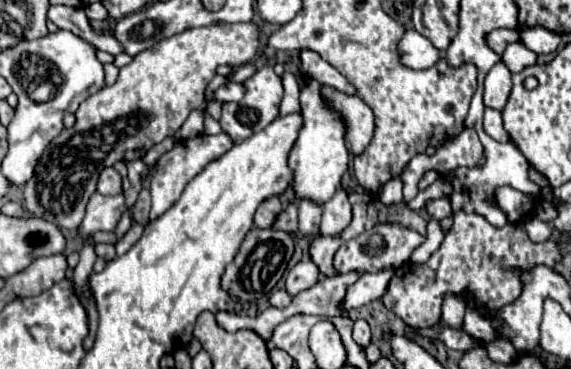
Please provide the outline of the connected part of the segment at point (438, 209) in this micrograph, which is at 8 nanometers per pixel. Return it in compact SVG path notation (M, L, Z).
M432 199L432 201L428 201L428 203L424 205L424 209L428 211L428 215L430 215L432 219L438 219L438 221L450 215L448 199Z

